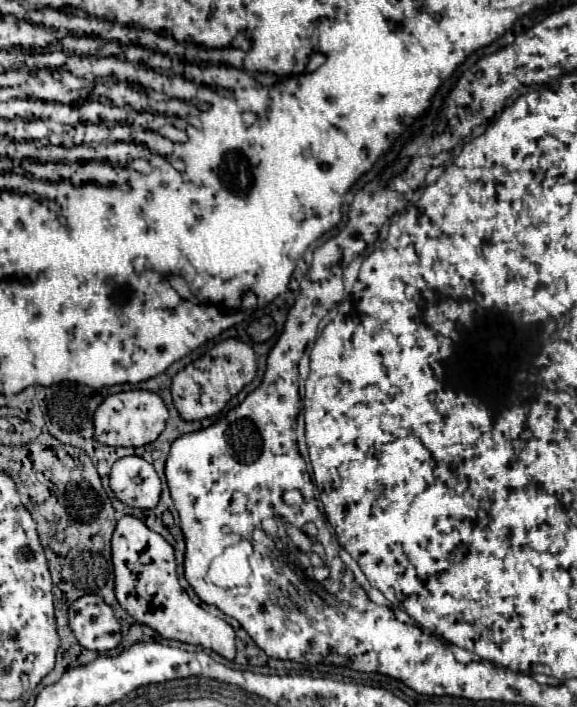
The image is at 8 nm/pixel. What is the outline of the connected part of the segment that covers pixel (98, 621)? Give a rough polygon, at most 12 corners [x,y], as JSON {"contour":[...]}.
{"contour":[[95,594],[69,606],[69,628],[87,650],[121,642],[113,610]]}

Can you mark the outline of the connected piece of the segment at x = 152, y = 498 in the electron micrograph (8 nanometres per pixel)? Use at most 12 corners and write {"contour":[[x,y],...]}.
{"contour":[[137,456],[113,464],[109,486],[123,504],[155,508],[161,480]]}

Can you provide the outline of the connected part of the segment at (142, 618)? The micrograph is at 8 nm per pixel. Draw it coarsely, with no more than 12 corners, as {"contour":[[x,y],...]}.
{"contour":[[123,516],[117,602],[161,638],[236,657],[231,624],[177,580],[173,546]]}

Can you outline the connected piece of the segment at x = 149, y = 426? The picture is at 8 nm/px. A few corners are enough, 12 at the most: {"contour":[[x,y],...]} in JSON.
{"contour":[[147,390],[105,398],[93,438],[105,446],[157,440],[167,408]]}

